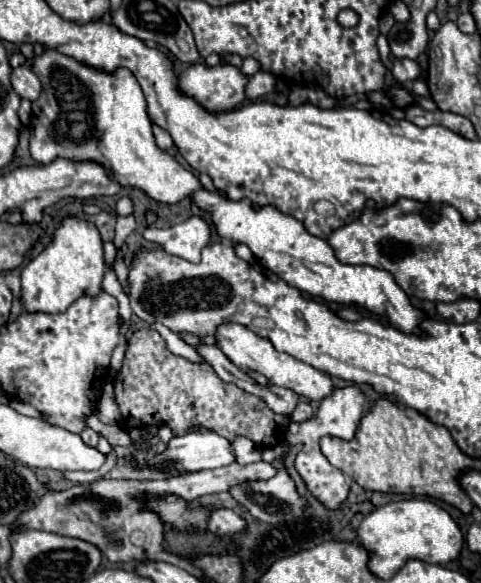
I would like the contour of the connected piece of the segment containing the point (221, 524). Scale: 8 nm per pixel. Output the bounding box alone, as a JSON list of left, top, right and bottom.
[209,507,245,535]

